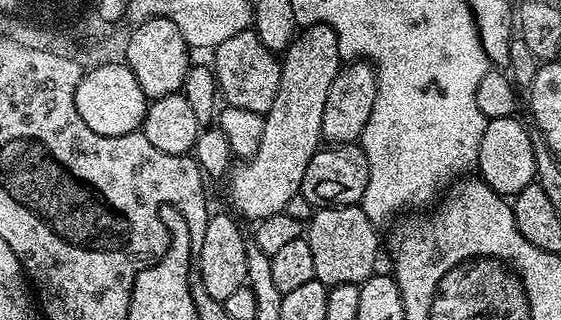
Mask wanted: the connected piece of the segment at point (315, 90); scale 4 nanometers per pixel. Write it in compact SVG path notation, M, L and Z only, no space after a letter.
M313 23L309 27L301 27L293 36L293 42L290 43L289 48L283 52L280 64L279 89L275 93L275 101L271 105L269 114L265 116L263 141L259 141L259 149L255 149L252 156L238 162L227 175L229 199L233 202L234 207L232 210L242 220L256 221L282 214L287 201L291 201L291 197L295 197L301 190L303 173L307 173L307 165L311 165L311 157L323 143L321 137L323 109L327 105L327 97L331 93L331 81L335 81L335 77L343 66L335 29L331 29L326 23Z

